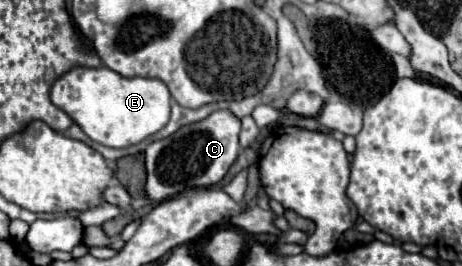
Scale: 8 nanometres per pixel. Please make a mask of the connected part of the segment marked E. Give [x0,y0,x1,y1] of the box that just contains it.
[51,66,171,148]

